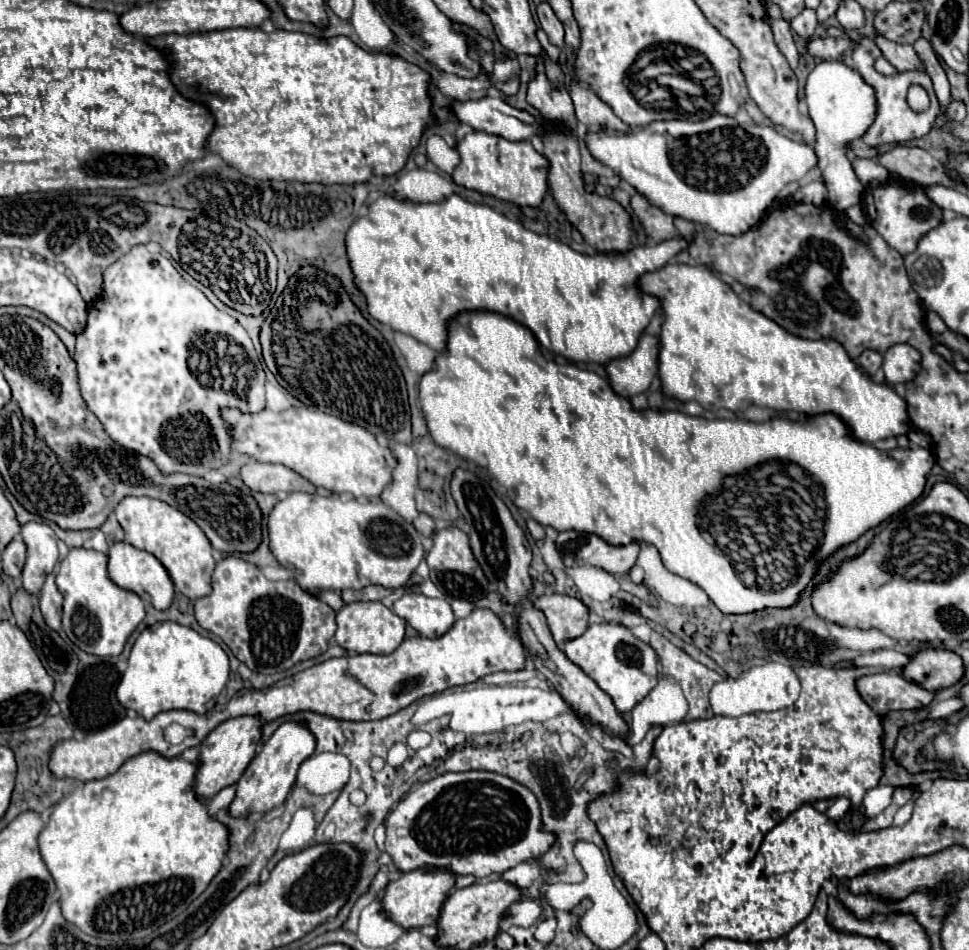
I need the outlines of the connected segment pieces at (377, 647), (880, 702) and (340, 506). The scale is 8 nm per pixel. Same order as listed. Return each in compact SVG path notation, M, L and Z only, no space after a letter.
M355 601L345 605L337 613L337 643L351 653L379 653L387 655L395 651L405 637L405 621L397 617L389 607L381 601Z
M877 673L867 675L857 681L861 697L877 715L887 715L891 711L919 711L927 707L935 693L903 679L897 673Z
M291 493L275 505L267 525L275 559L285 569L295 573L295 581L309 593L317 593L319 589L363 589L369 585L381 585L387 589L405 587L417 565L425 559L421 535L401 515L395 515L395 511L391 511L391 507L383 501L371 503L339 495L321 497L311 493Z

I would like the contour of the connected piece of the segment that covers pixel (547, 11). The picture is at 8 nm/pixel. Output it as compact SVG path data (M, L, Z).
M547 1L537 5L537 17L539 17L539 25L541 29L547 33L549 41L557 47L563 47L563 25L561 21L555 17L551 5Z

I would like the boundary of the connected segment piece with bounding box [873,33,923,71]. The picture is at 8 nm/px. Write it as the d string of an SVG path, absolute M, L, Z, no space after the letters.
M875 33L873 41L877 43L877 47L883 51L885 59L897 67L897 71L921 71L921 59L917 57L915 49L911 45L901 45L901 43L891 43L889 39L883 39L883 35Z

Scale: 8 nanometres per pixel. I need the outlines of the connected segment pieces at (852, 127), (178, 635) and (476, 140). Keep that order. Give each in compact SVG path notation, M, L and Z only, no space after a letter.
M821 61L809 73L805 83L805 101L809 105L809 117L815 125L815 155L817 167L823 175L825 187L829 191L829 201L837 209L849 209L863 199L865 187L859 183L853 165L847 157L849 145L863 137L877 115L875 89L843 61Z
M173 621L143 629L127 663L129 667L117 687L117 699L123 707L135 709L147 721L171 709L185 709L199 715L207 713L215 707L229 677L229 659L221 645Z
M477 131L473 135L465 135L461 143L457 143L457 153L461 155L461 163L453 173L453 181L467 189L481 191L485 195L493 195L503 201L511 201L519 207L537 207L541 205L547 193L547 159L537 153L531 141L507 141L497 135L487 135Z

